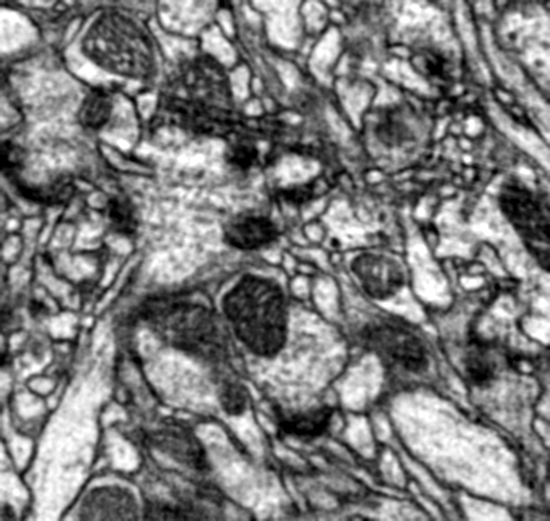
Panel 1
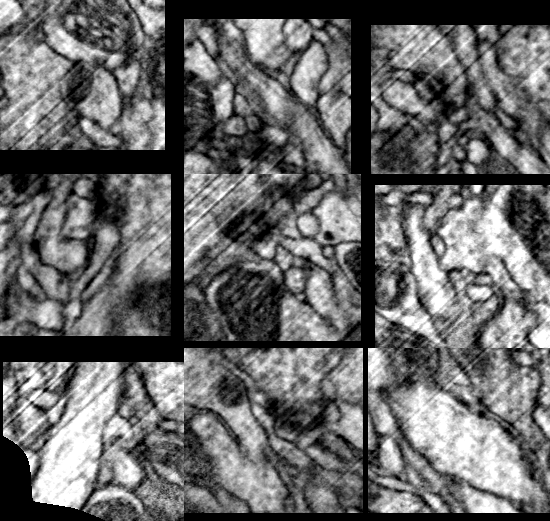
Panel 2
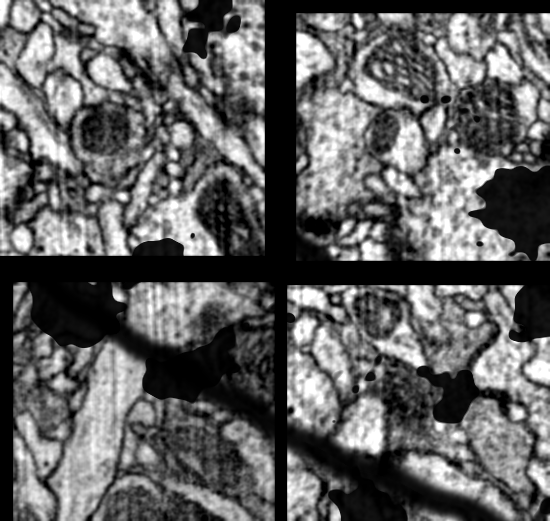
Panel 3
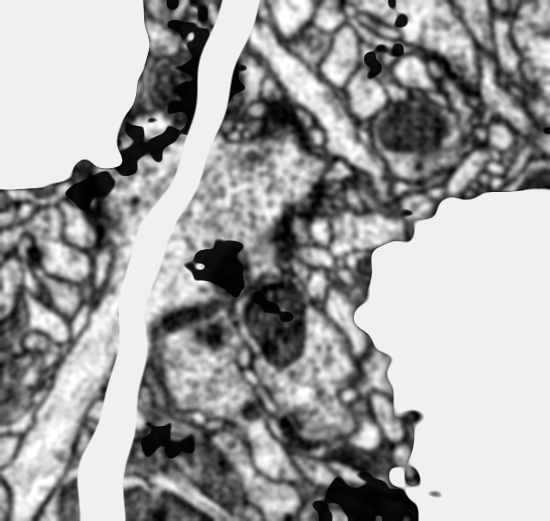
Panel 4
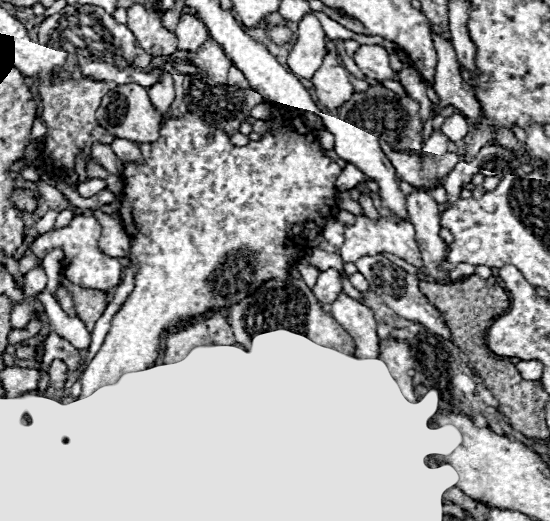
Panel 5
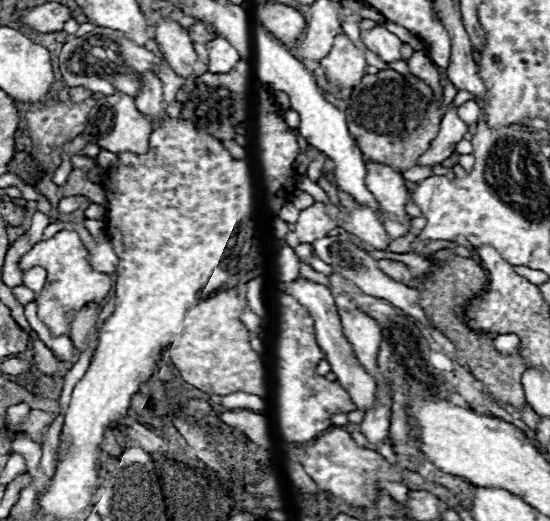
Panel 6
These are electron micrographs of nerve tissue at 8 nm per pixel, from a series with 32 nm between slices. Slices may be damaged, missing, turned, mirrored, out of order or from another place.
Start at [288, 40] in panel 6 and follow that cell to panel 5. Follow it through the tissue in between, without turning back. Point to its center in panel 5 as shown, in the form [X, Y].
[282, 35]

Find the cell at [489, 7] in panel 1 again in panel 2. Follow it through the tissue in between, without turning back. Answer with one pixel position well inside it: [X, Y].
[487, 30]

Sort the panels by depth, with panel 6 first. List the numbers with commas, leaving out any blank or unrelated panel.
6, 5, 4, 3, 2, 1

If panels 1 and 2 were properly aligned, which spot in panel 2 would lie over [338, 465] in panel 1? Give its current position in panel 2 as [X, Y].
[334, 457]

